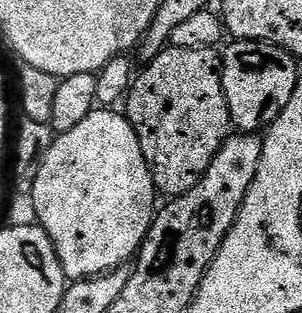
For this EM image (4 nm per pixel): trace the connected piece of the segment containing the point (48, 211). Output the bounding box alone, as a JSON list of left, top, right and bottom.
[33,110,158,281]

